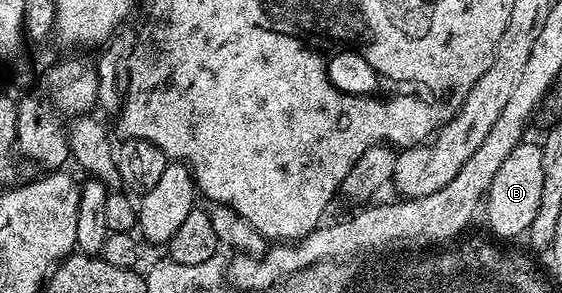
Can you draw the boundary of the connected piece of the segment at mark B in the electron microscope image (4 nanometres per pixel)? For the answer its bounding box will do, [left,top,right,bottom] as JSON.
[483,140,543,238]

